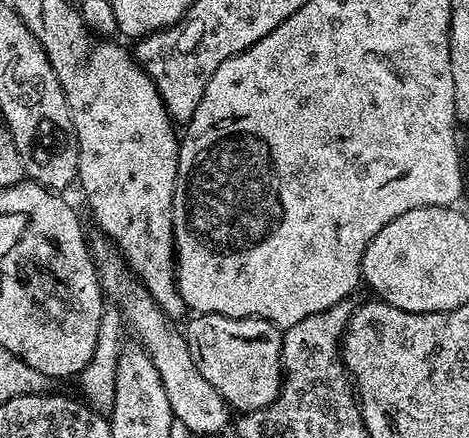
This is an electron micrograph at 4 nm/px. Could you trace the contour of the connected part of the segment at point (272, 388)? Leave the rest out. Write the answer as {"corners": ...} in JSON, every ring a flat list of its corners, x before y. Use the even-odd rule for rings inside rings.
{"corners":[[221,314,189,317,186,337,194,364,236,412,265,410,278,396,282,381,282,330,264,318,235,318]]}

